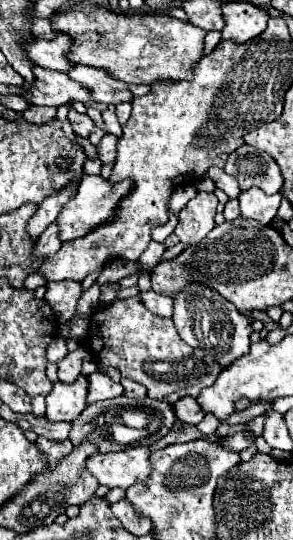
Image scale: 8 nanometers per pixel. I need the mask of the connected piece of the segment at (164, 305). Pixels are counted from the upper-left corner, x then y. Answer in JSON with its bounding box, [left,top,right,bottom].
[139,290,173,316]

